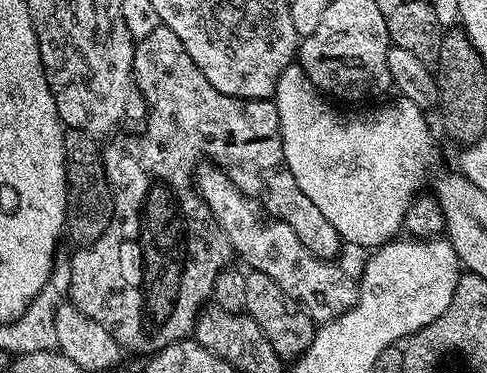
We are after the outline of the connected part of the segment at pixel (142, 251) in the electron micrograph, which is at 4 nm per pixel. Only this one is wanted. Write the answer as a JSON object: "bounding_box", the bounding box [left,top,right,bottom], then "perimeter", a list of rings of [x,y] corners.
{"bounding_box":[69,26,341,354],"perimeter":[[[162,26],[155,28],[153,34],[149,34],[145,39],[138,41],[135,46],[135,57],[133,58],[133,66],[131,67],[134,87],[143,95],[143,100],[147,103],[147,108],[155,116],[160,116],[167,123],[167,136],[163,136],[160,140],[154,140],[151,136],[119,136],[116,140],[111,140],[102,149],[103,165],[107,171],[109,178],[109,186],[113,194],[113,218],[109,222],[109,226],[105,230],[105,234],[101,234],[101,238],[97,238],[97,242],[80,247],[78,251],[72,255],[72,284],[69,300],[81,314],[88,315],[95,322],[99,322],[117,341],[120,348],[131,352],[147,352],[146,354],[154,354],[167,348],[171,344],[177,343],[178,340],[186,340],[195,331],[195,322],[199,319],[204,311],[206,300],[212,299],[215,283],[220,274],[228,267],[227,264],[231,258],[233,260],[233,249],[228,243],[224,235],[223,228],[219,225],[219,221],[211,213],[206,201],[203,200],[197,187],[197,171],[195,167],[199,164],[202,156],[208,156],[212,165],[218,166],[223,170],[232,170],[231,168],[244,168],[247,172],[263,172],[263,176],[267,179],[267,188],[273,195],[279,199],[279,216],[278,219],[290,226],[295,231],[297,238],[301,238],[301,242],[305,242],[305,246],[311,251],[312,256],[324,262],[331,262],[340,254],[341,241],[337,230],[333,228],[333,222],[329,222],[329,218],[325,218],[325,214],[321,214],[321,210],[317,210],[317,206],[313,206],[312,200],[305,195],[305,190],[301,190],[301,186],[297,186],[297,182],[293,178],[293,174],[287,168],[287,160],[283,157],[283,134],[279,114],[274,99],[270,100],[242,100],[236,96],[229,94],[221,94],[221,90],[217,90],[209,82],[209,78],[205,78],[205,74],[201,74],[201,70],[197,66],[197,62],[193,62],[193,58],[189,58],[189,50],[185,50],[185,46],[181,42],[181,38],[177,38],[177,34],[173,34],[173,30]]]}

